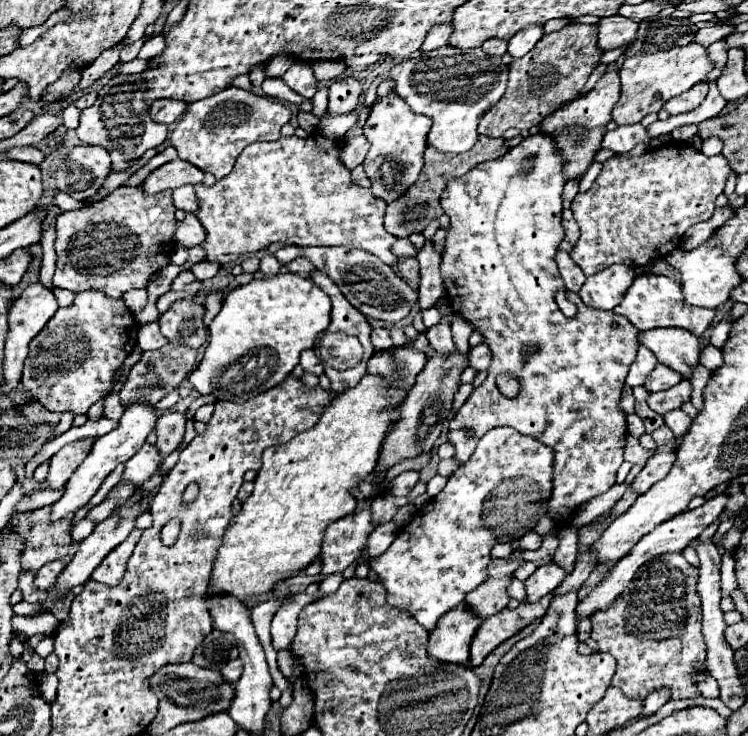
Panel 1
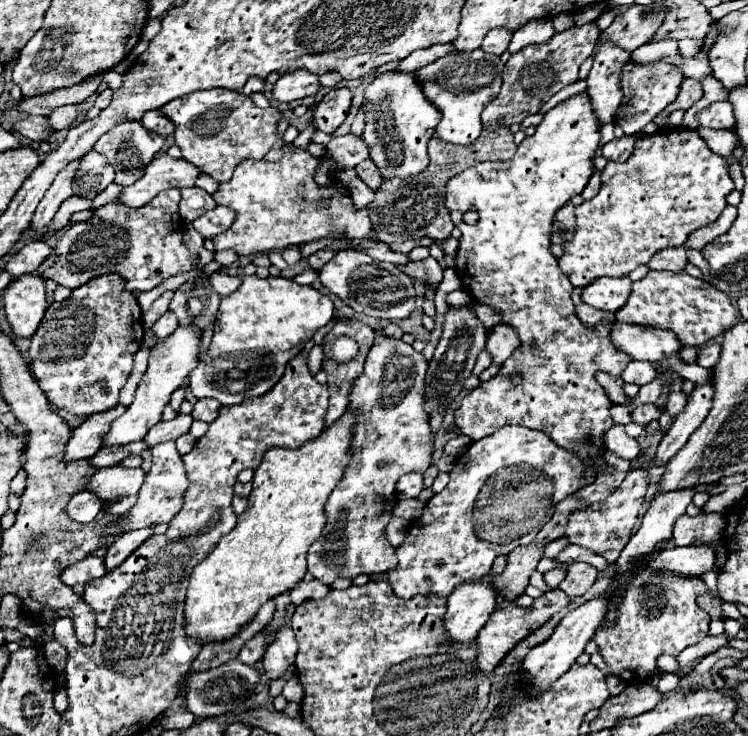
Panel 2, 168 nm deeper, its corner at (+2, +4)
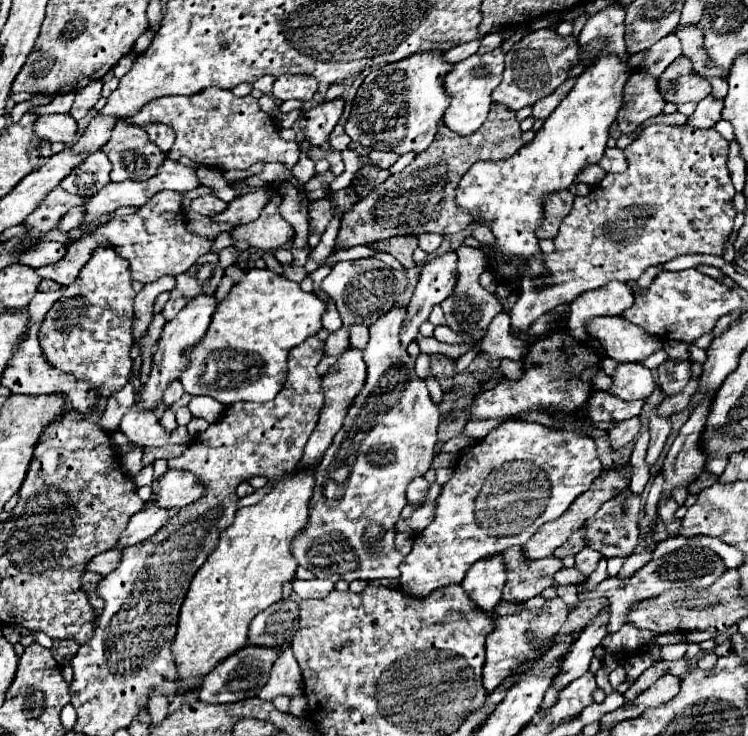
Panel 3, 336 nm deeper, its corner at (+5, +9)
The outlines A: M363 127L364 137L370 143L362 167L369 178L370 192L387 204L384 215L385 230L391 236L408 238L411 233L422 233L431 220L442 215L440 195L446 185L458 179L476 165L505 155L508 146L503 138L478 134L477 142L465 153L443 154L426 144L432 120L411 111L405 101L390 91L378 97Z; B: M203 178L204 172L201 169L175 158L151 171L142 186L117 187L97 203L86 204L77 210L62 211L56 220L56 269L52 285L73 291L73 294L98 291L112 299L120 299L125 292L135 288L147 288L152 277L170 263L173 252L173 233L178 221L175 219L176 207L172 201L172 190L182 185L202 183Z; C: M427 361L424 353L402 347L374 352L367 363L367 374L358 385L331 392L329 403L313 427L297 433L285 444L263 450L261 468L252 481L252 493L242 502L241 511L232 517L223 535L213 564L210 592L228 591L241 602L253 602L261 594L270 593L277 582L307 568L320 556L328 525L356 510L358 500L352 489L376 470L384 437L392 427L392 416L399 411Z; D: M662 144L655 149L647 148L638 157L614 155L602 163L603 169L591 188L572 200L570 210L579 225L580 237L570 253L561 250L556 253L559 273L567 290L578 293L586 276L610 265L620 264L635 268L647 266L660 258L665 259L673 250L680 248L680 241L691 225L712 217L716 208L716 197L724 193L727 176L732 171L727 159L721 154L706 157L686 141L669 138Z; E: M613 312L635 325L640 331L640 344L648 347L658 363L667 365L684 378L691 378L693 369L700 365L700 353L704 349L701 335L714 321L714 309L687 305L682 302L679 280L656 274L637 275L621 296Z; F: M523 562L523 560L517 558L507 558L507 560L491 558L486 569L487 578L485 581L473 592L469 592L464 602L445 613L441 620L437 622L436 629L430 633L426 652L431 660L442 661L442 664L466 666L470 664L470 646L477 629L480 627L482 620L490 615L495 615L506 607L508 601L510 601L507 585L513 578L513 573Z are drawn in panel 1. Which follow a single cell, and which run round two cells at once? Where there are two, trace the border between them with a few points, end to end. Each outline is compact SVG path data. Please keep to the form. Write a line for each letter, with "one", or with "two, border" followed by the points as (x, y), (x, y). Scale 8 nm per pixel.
A: two, border (429, 147), (423, 153), (423, 164), (414, 182), (404, 193), (387, 205)
B: two, border (142, 185), (142, 188), (149, 194), (160, 192), (165, 188), (172, 189)
C: two, border (367, 374), (382, 374), (395, 387), (403, 387), (407, 390)
D: two, border (570, 253), (570, 258), (586, 275)
E: two, border (640, 331), (650, 328), (676, 326), (687, 328), (700, 336)
F: two, border (464, 602), (475, 615), (482, 619)

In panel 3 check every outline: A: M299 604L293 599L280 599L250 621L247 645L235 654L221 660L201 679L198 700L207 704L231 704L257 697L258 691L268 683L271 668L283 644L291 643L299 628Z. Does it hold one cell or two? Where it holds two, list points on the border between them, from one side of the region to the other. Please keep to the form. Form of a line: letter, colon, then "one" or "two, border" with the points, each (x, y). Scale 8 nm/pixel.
A: two, border (247, 645), (259, 645), (261, 647), (278, 649)

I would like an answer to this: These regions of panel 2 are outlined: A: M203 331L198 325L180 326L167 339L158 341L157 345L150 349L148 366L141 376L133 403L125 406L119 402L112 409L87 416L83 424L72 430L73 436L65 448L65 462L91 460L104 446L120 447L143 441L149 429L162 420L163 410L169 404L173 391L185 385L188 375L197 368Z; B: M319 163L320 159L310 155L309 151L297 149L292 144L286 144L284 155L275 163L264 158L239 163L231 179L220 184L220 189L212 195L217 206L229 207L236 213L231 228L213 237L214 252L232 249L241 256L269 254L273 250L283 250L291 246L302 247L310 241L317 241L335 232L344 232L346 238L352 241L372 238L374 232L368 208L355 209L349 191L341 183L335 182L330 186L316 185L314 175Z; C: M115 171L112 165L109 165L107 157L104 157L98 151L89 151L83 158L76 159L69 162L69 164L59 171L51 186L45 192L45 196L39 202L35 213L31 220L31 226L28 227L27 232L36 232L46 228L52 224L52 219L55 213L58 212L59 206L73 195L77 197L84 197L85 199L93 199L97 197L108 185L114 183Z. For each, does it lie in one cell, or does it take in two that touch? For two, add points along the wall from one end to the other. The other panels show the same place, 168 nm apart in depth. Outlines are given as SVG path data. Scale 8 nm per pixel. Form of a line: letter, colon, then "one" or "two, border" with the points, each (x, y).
A: two, border (127, 406), (111, 424), (103, 439), (104, 445)
B: one
C: two, border (82, 158), (72, 184), (74, 194)

